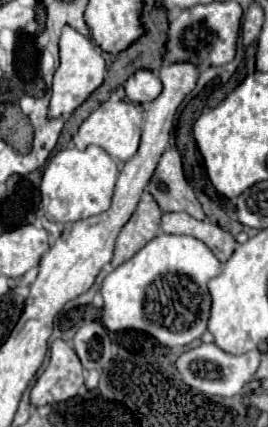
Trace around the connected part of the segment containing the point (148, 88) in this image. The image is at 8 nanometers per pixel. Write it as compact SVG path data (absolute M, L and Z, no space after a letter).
M137 71L135 75L131 75L125 83L125 93L131 101L135 103L151 103L155 97L159 97L161 93L161 81L155 73L151 71Z

